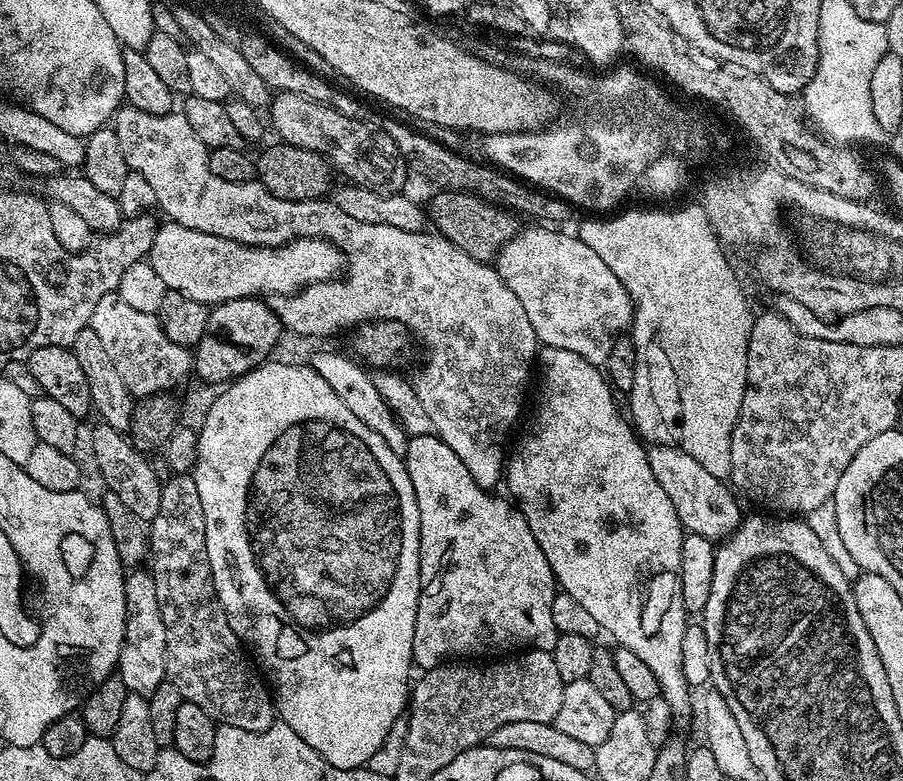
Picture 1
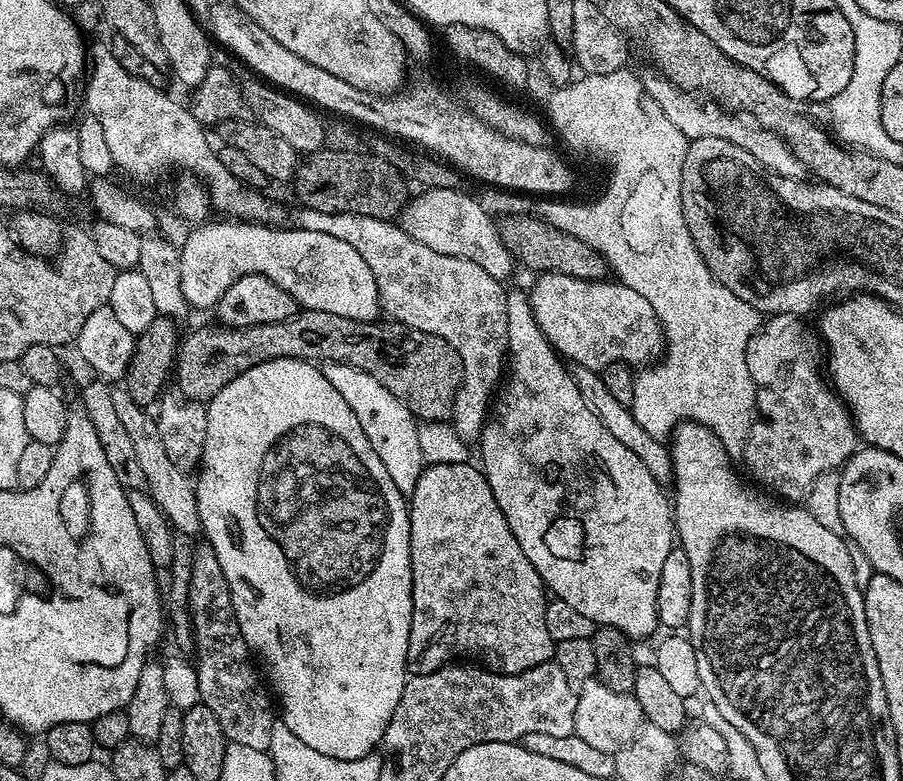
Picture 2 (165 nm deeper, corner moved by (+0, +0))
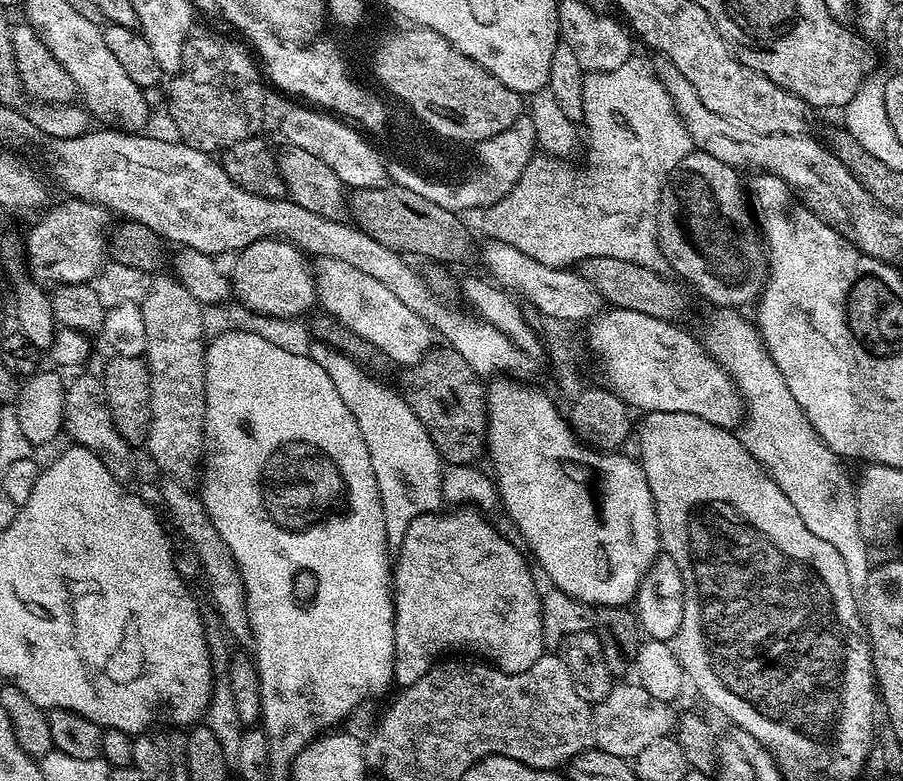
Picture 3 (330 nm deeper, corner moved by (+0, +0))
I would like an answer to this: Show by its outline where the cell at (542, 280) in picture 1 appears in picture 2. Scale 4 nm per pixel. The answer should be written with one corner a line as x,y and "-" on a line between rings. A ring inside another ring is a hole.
546,272
537,275
535,279
536,285
530,288
532,313
542,334
546,334
549,344
565,361
572,360
573,365
581,364
599,372
601,368
617,362
629,366
648,366
663,353
666,347
664,331
654,314
654,306
650,306
650,302
646,302
646,298
638,294
638,290
630,290
630,286
608,278
583,280
558,272

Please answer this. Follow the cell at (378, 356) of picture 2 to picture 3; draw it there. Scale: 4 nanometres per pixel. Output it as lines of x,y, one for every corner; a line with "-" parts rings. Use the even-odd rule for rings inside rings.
436,346
418,363
405,367
401,372
404,373
400,376
398,391
414,414
418,414
418,422
426,426
434,446
440,452
441,461
448,464
476,464
479,456
485,455
488,442
488,398
485,381
477,372
470,370
470,362
466,362
466,358
452,348

